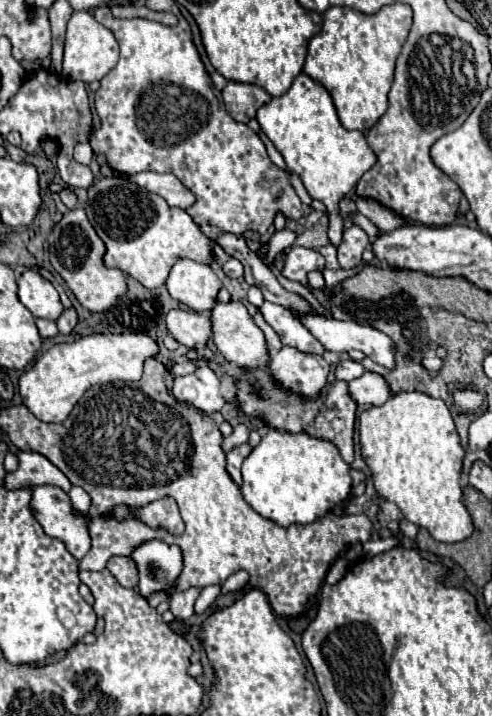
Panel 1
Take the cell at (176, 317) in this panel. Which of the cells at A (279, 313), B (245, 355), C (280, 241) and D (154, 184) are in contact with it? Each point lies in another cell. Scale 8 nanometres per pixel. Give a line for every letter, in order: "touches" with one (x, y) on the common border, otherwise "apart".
A: apart
B: touches (210, 324)
C: apart
D: apart

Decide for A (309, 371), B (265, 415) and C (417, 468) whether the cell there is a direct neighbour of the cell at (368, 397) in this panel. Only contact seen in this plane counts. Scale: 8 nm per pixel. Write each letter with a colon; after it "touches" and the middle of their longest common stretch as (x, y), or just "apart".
A: apart
B: touches (350, 395)
C: touches (381, 404)

